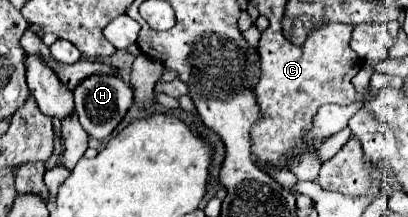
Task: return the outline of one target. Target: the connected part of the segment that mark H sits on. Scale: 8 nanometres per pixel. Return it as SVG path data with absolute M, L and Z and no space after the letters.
M92 74L84 78L76 88L74 88L74 102L76 102L76 112L80 116L82 128L98 140L104 140L106 136L112 134L112 130L118 126L118 122L124 118L132 104L132 88L114 74Z

